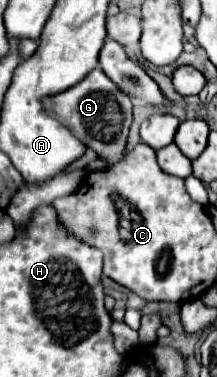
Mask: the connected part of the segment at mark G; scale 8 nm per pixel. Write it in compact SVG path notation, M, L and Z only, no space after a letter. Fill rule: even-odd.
M100 69L90 71L80 83L72 85L70 89L44 97L42 107L50 117L58 119L86 147L92 147L108 163L116 163L124 155L126 137L132 123L132 103L130 97L118 91L118 87L114 87L114 83L110 83L110 79Z

